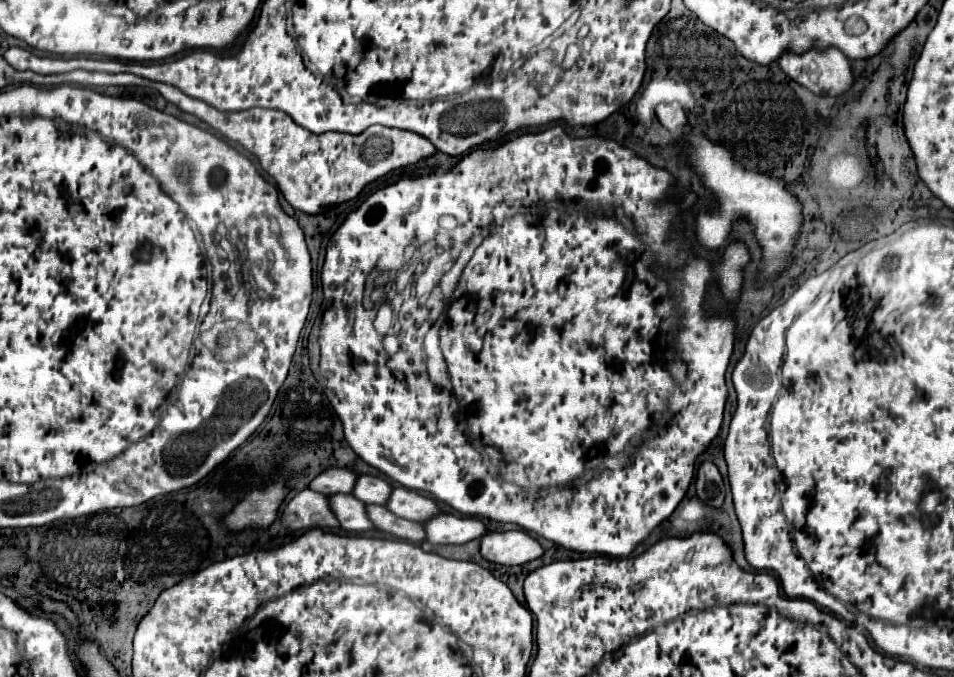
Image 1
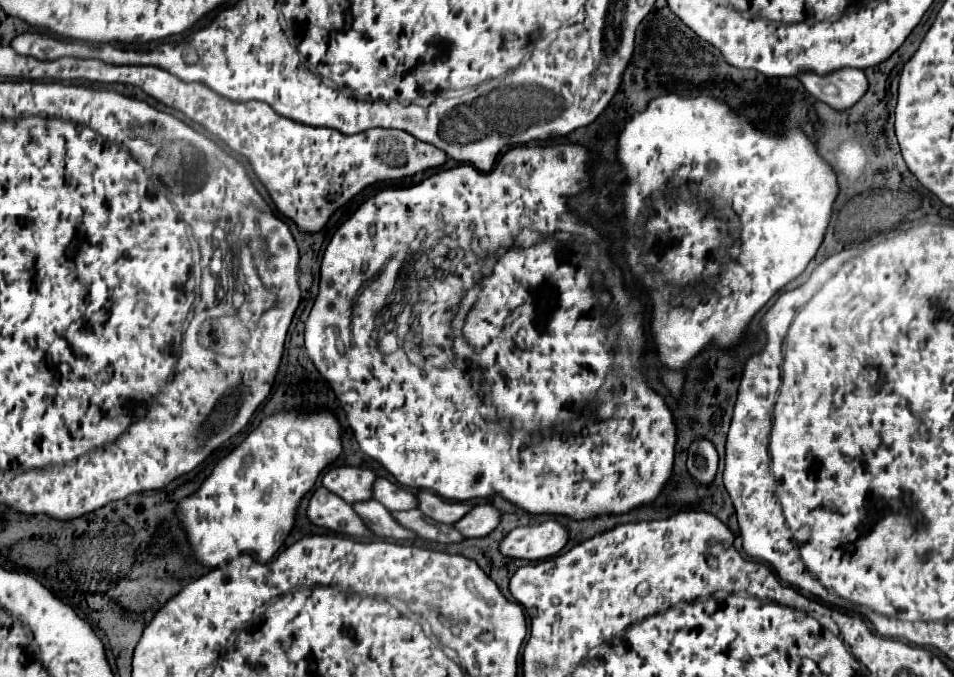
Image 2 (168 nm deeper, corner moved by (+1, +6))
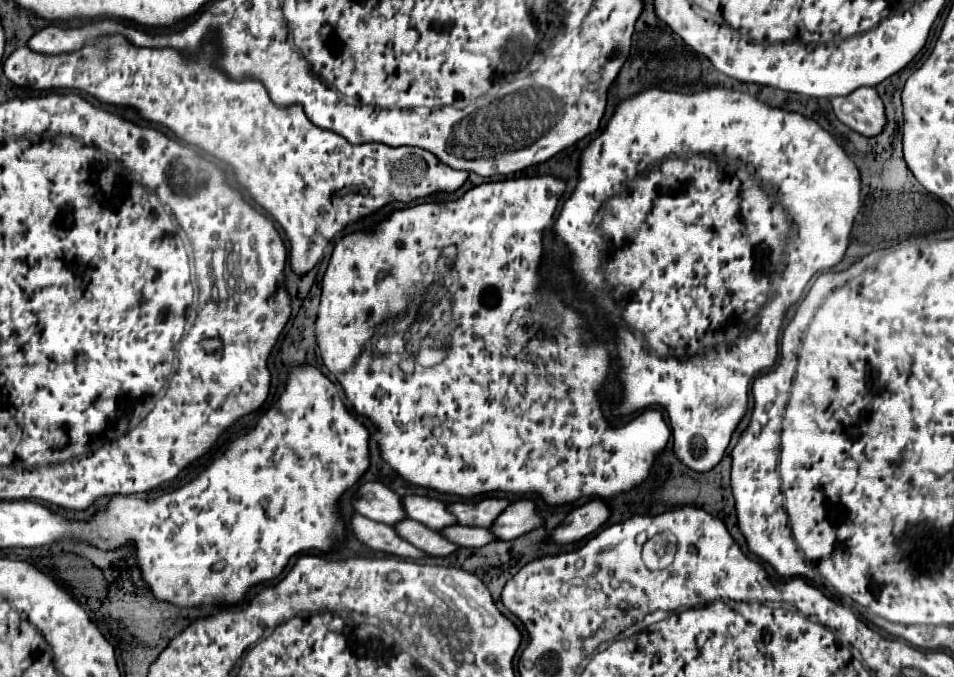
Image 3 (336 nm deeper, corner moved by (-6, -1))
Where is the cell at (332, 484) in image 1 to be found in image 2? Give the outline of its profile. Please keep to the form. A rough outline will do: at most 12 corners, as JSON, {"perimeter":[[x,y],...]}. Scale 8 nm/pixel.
{"perimeter":[[337,466],[323,486],[349,504],[373,498],[377,476],[367,468]]}

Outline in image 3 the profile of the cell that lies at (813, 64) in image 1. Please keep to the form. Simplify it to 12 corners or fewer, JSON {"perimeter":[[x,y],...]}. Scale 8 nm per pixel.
{"perimeter":[[874,87],[834,97],[844,125],[866,137],[884,129],[884,103]]}

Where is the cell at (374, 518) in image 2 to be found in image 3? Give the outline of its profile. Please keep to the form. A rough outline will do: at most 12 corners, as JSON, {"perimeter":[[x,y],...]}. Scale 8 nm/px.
{"perimeter":[[412,519],[394,529],[428,555],[450,555],[458,545]]}

